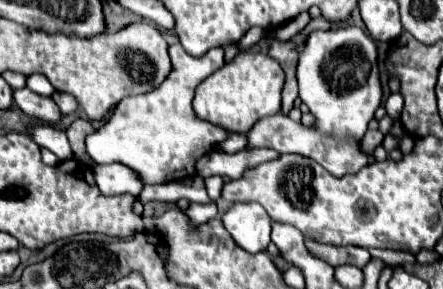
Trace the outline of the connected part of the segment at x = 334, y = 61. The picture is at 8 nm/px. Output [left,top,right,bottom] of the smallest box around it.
[247,26,381,178]

